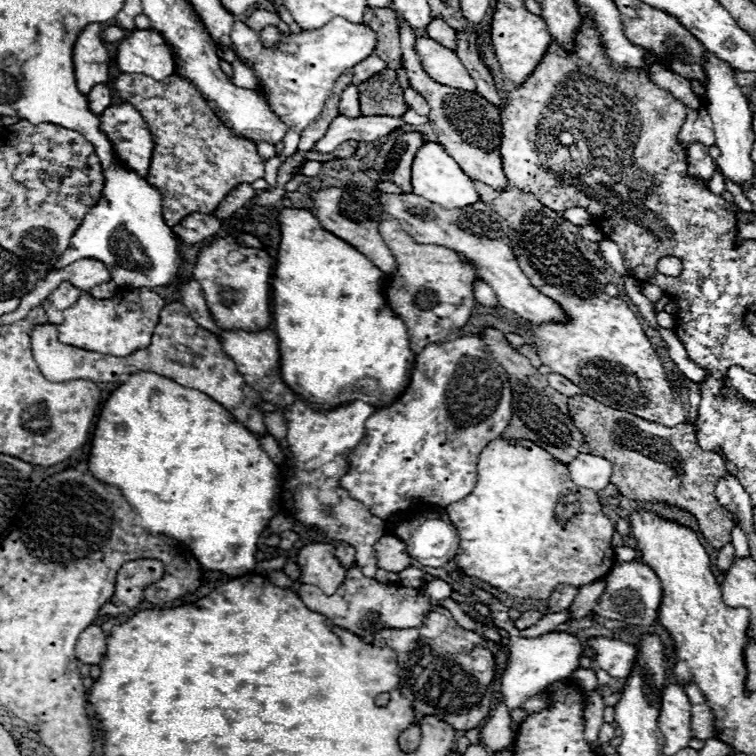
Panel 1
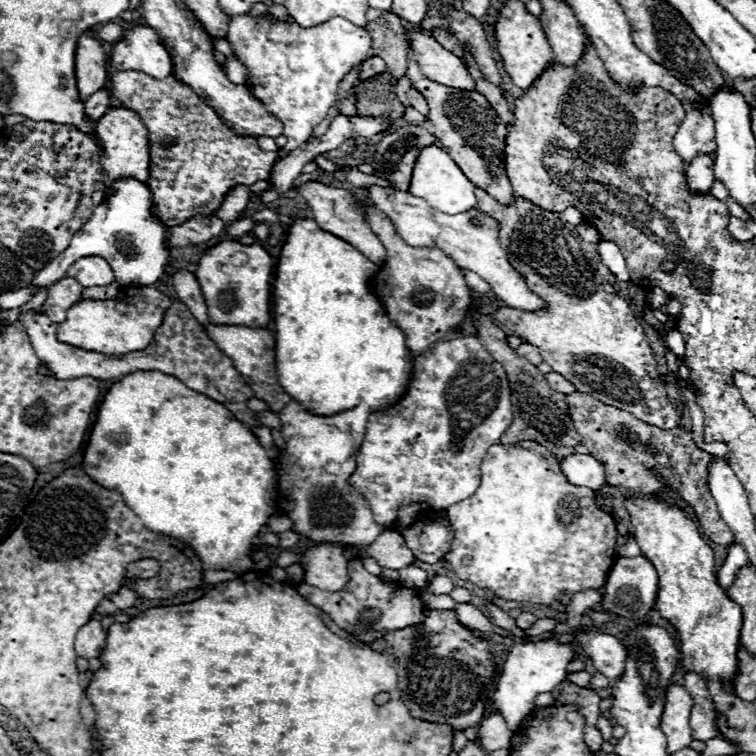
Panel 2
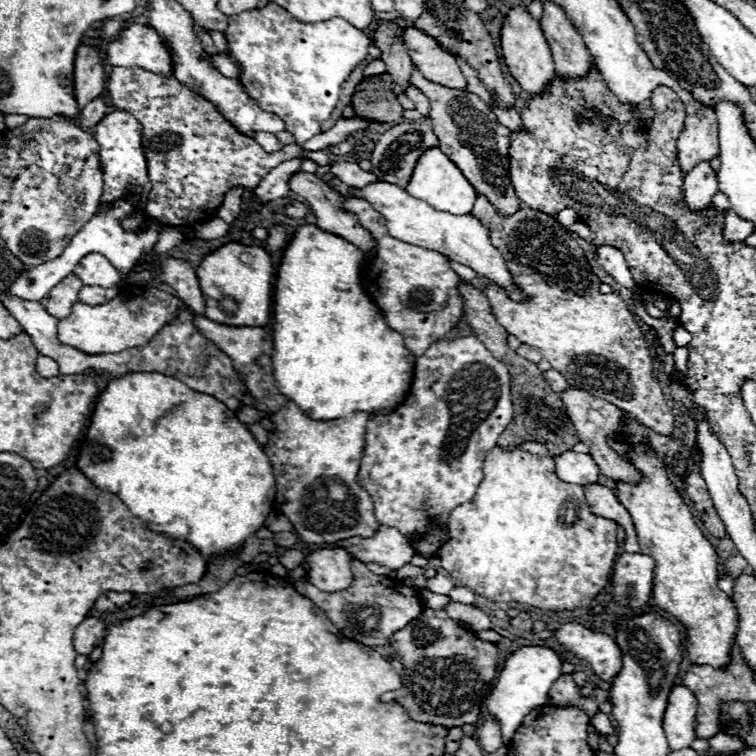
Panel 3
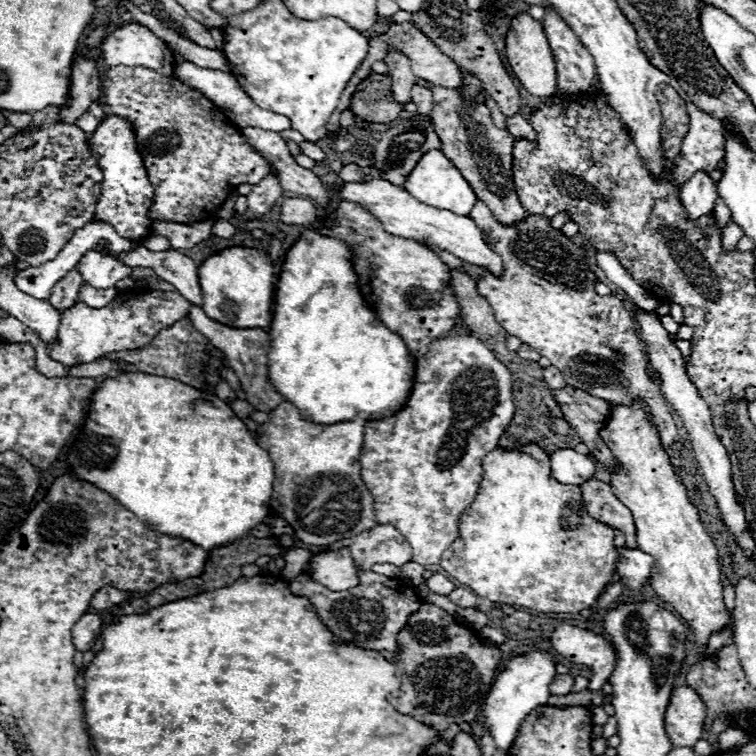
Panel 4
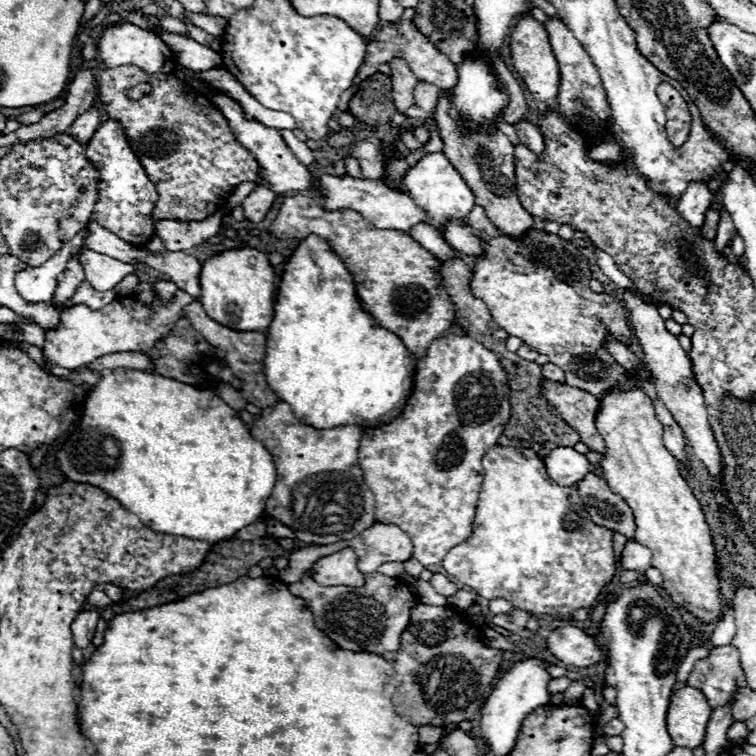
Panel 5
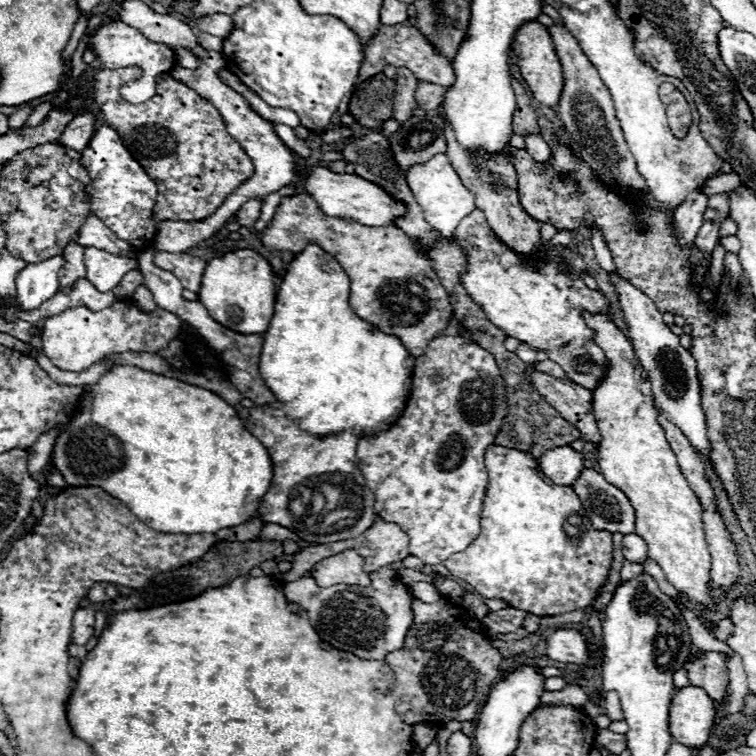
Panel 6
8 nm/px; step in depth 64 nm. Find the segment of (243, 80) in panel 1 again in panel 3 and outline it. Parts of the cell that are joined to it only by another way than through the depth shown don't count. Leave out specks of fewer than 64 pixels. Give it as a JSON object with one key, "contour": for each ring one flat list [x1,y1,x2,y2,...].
{"contour":[[220,54,220,56,208,56,210,62,226,76,226,78,234,78,238,80,240,78,240,66,228,56,228,54]]}

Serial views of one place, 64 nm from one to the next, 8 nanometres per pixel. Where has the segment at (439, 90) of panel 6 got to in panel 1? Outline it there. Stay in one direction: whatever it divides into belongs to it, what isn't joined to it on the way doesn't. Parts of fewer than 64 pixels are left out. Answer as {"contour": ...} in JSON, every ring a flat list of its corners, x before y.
{"contour":[[406,88,406,90,404,90,404,100,406,100,406,104,408,104,412,110,416,110,416,112,418,112,418,114,422,114,422,116,428,116,430,108,428,108,426,100,424,100,416,90]]}

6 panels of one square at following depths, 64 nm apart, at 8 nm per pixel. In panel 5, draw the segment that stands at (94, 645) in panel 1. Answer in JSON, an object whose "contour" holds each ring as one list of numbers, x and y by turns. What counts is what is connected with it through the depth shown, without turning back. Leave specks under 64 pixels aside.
{"contour":[[80,612,72,624,72,638,76,648,86,648,94,636,98,624,98,612]]}

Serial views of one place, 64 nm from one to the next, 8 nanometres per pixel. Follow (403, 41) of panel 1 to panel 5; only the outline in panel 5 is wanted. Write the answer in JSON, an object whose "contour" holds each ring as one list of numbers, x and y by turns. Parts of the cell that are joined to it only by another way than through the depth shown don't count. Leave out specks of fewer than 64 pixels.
{"contour":[[440,90,438,104,436,104,436,110,434,110,434,120,438,124,440,138,444,142,444,150,442,152,452,162,452,166,462,174,462,178,470,186,470,190,474,190,476,204,480,204,486,210,490,220,504,234,522,236,534,224,534,218,522,208,522,204,520,204,520,200,516,196,514,156,512,156,514,146,512,146,512,142,508,140,506,134,502,134,498,130,494,132,494,136,490,136,484,128,478,130,478,132,460,134,456,120,448,114,450,108,452,108,450,90]]}

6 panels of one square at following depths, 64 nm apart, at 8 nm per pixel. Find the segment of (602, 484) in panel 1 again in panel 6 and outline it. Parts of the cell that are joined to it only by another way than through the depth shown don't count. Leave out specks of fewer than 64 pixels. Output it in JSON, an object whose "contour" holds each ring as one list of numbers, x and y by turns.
{"contour":[[558,446,548,450,542,458,538,458,542,472,558,486,572,486,574,480,582,474,584,454,576,452,570,446]]}

